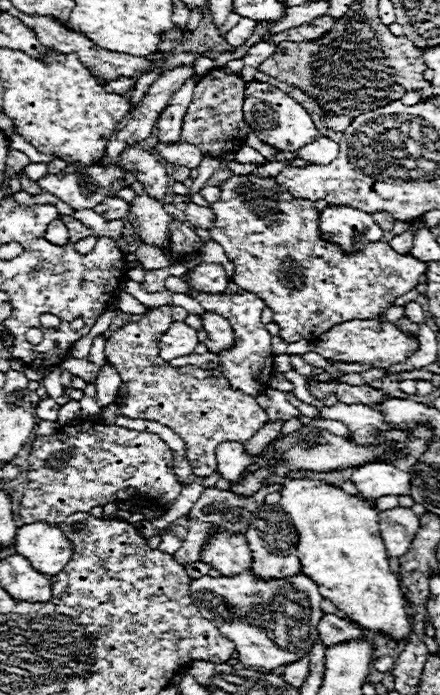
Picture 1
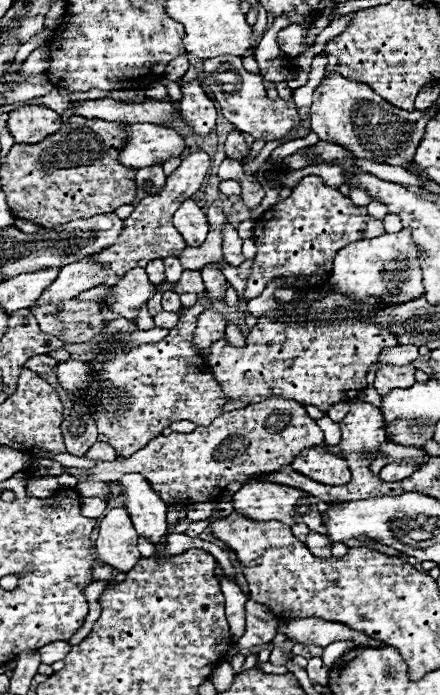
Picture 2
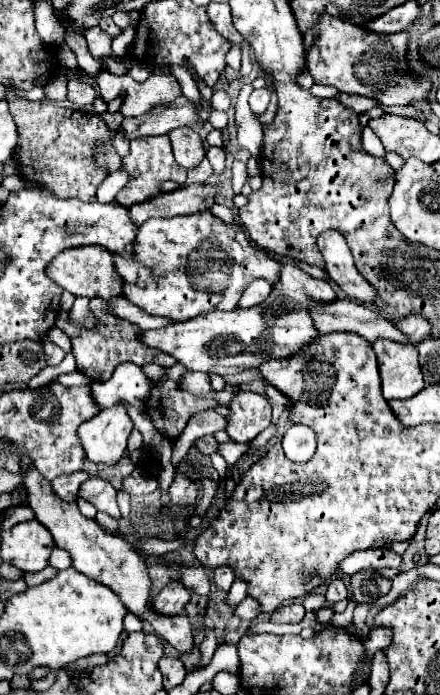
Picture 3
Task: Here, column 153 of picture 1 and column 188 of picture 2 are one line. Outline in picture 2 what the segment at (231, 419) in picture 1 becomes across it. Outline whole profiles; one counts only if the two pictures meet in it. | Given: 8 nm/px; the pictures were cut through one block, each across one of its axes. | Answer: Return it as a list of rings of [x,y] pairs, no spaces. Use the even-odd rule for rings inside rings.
[[[206,294],[198,296],[198,304],[184,308],[180,312],[180,322],[170,334],[154,344],[142,344],[108,358],[102,368],[102,376],[90,376],[90,366],[86,362],[60,362],[58,382],[68,390],[68,394],[82,394],[84,400],[94,400],[94,420],[98,424],[98,440],[108,442],[116,448],[118,456],[132,456],[132,452],[144,448],[148,440],[160,436],[164,428],[174,422],[188,420],[196,426],[212,424],[216,416],[222,414],[226,400],[220,384],[206,372],[204,358],[192,348],[196,320],[200,312],[210,308],[212,302]]]

